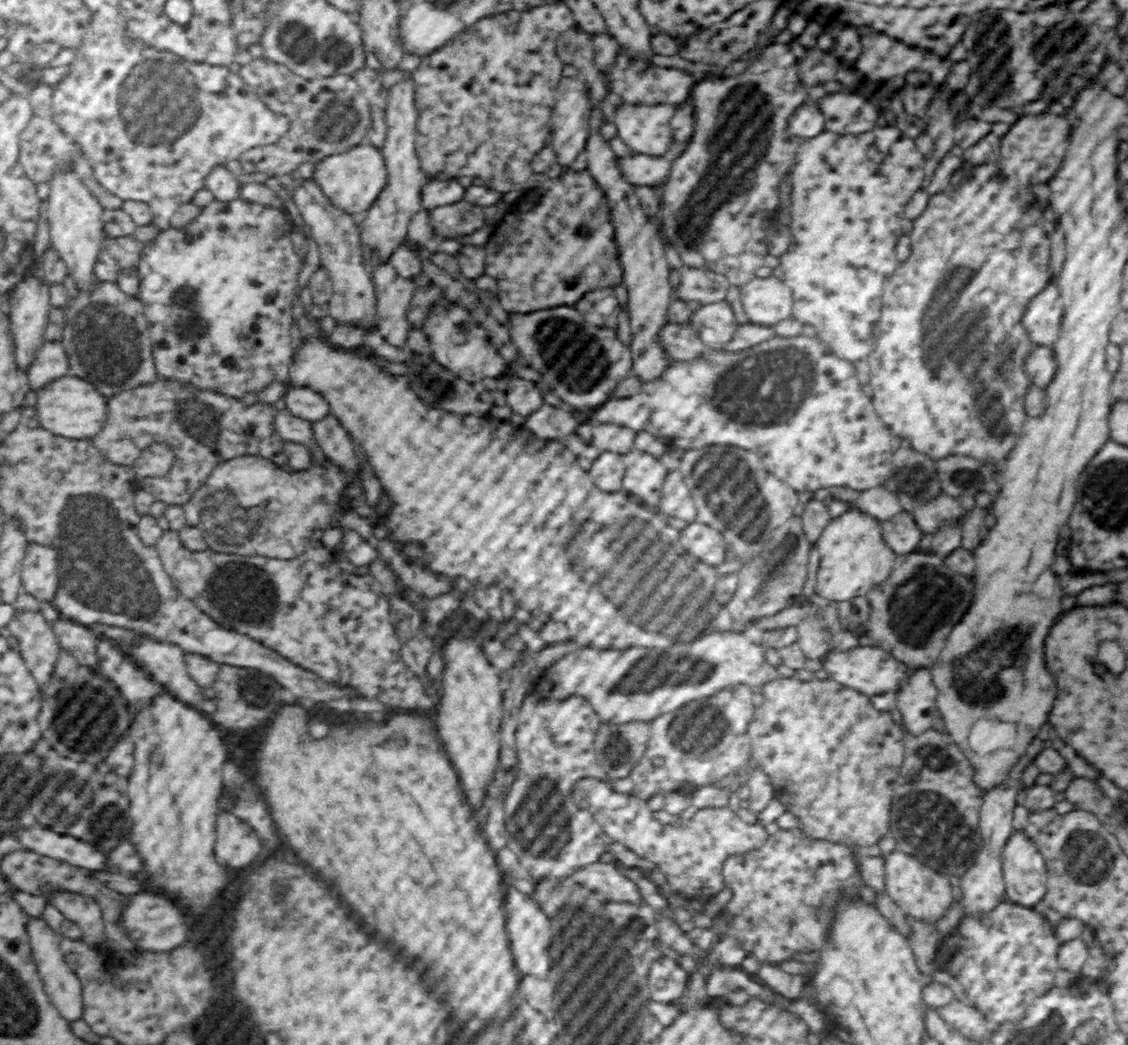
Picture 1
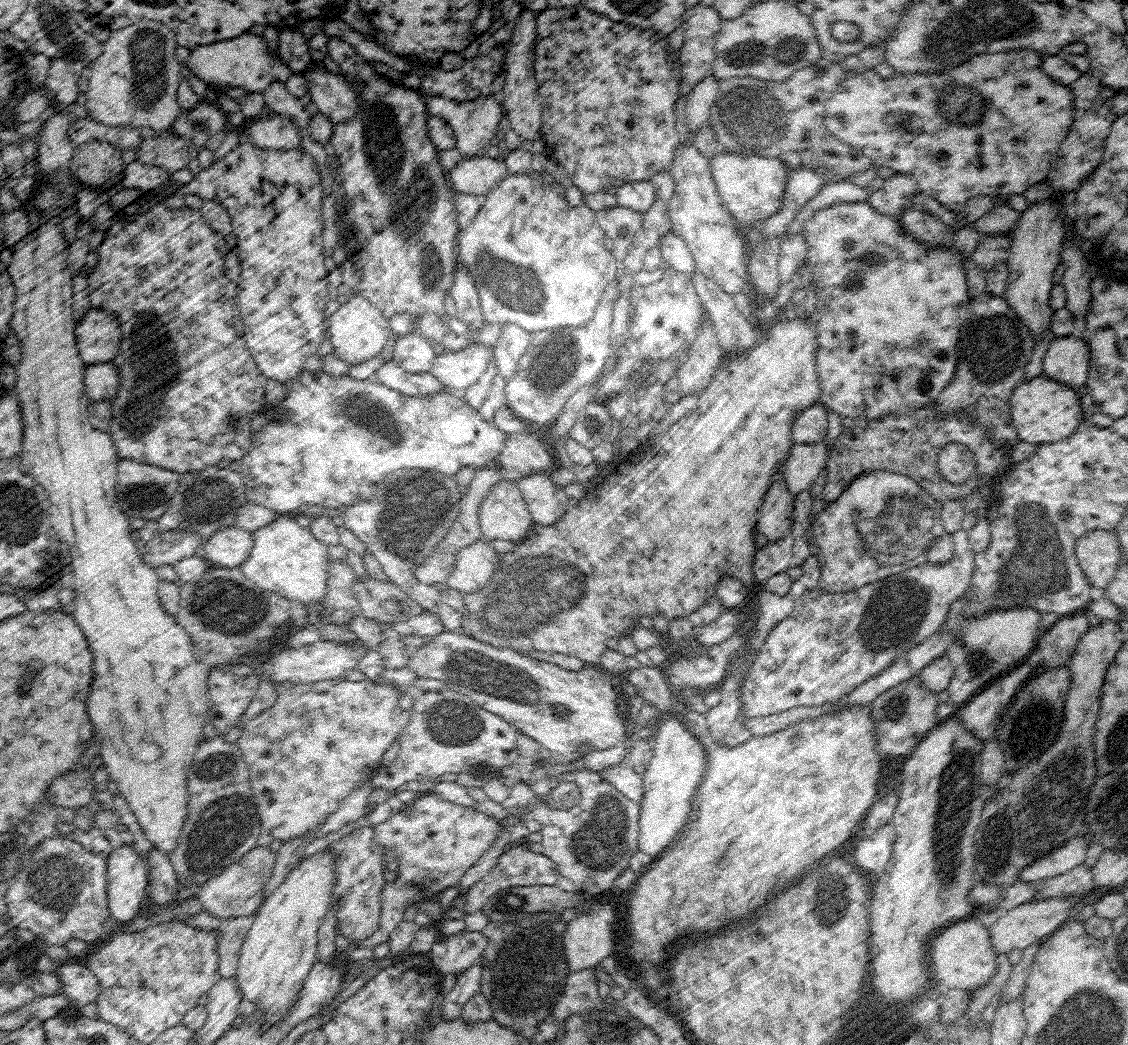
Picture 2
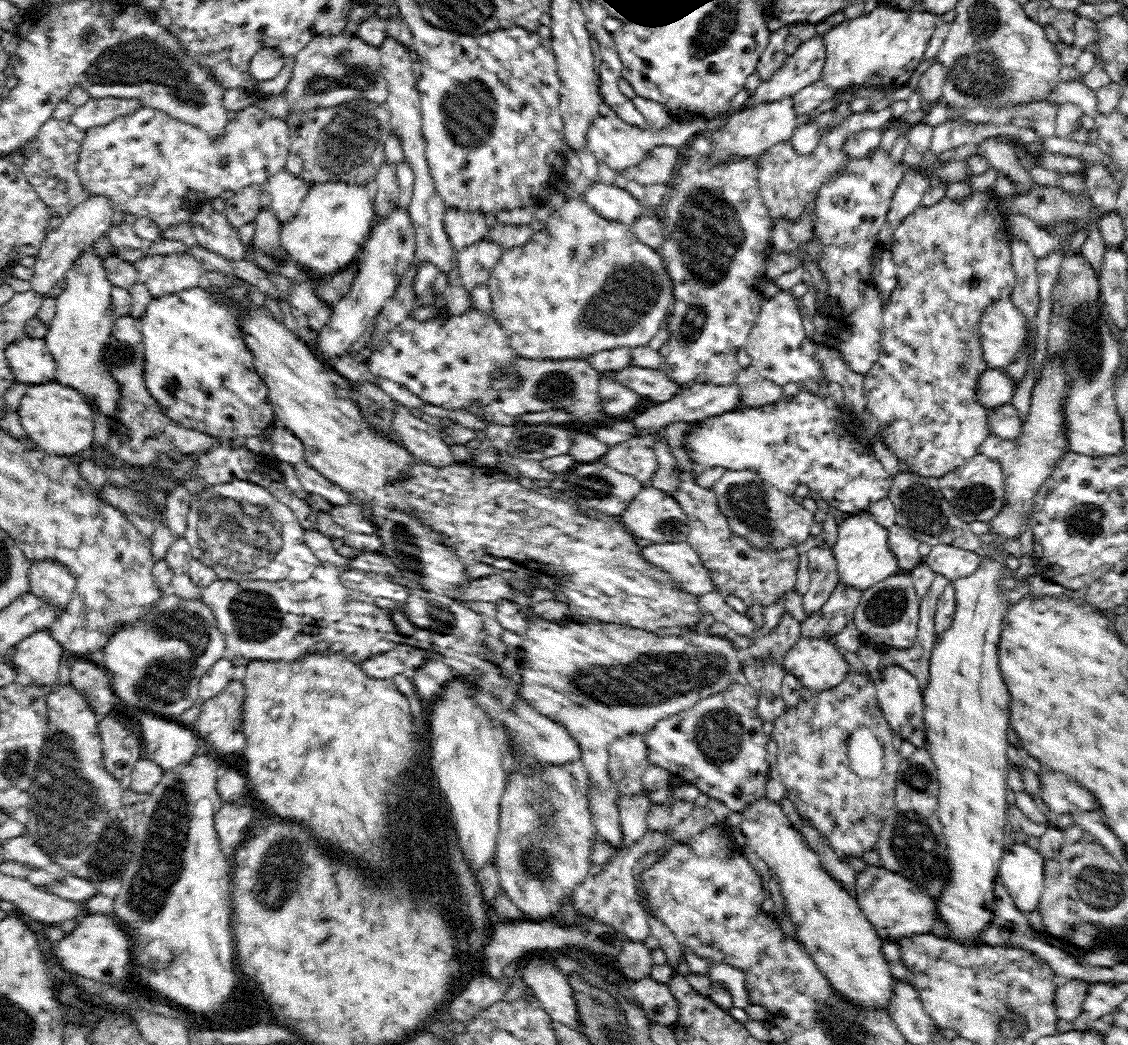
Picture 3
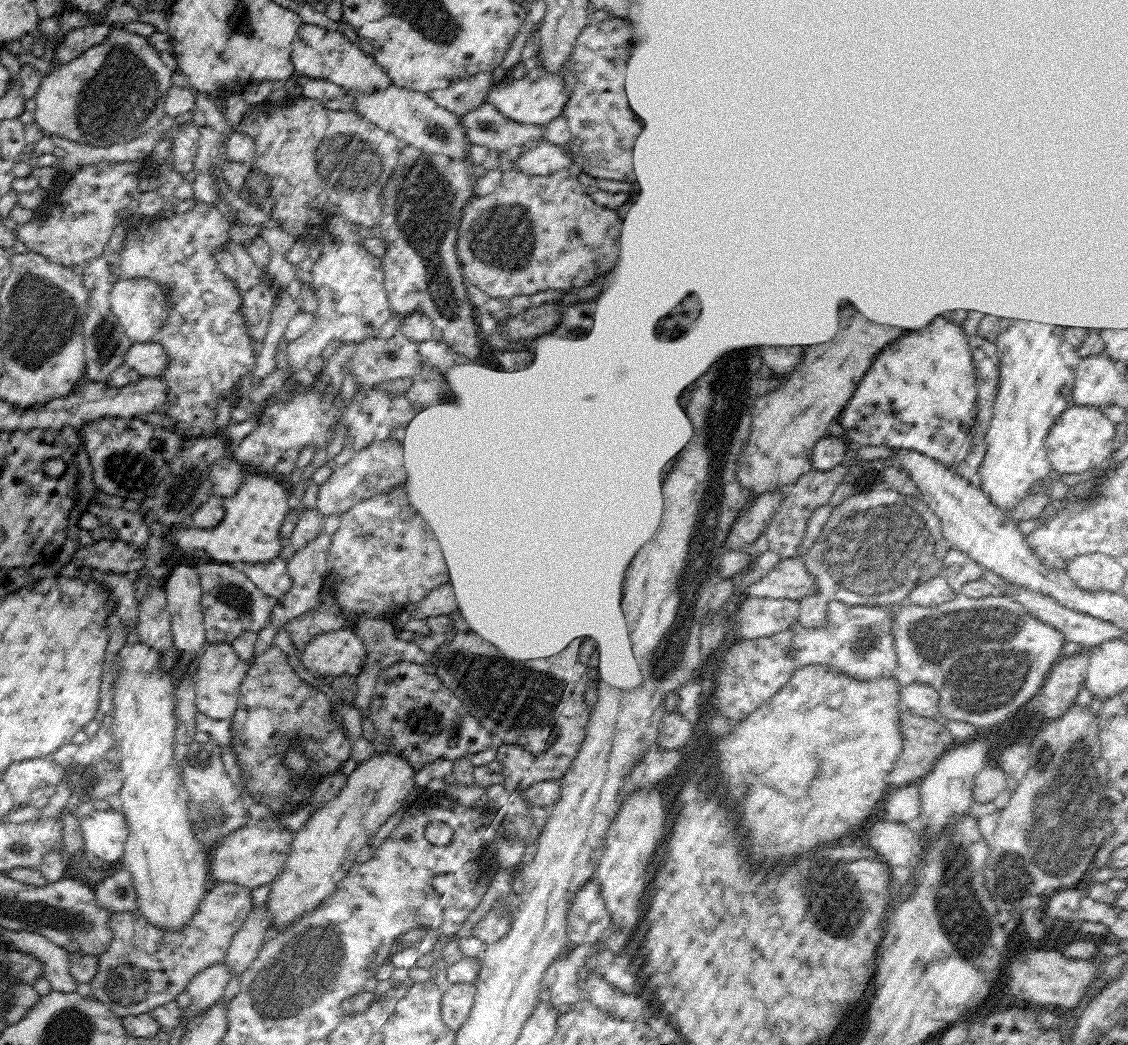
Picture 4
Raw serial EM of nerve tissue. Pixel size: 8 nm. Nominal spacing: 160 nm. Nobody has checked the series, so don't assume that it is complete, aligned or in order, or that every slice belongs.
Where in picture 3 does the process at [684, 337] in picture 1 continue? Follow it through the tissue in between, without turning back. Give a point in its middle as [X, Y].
[653, 382]

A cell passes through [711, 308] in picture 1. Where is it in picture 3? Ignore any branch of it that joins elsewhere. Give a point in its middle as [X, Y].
[722, 369]

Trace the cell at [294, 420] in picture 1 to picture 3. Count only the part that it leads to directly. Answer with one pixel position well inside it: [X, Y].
[312, 481]

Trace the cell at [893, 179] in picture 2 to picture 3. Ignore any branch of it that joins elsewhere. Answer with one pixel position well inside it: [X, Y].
[212, 229]

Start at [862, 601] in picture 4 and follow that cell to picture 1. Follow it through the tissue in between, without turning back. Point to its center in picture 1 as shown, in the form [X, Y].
[250, 506]

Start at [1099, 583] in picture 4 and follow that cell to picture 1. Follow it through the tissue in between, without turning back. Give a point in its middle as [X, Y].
[40, 568]

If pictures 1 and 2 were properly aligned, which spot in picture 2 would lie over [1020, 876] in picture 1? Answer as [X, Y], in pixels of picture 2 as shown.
[128, 896]

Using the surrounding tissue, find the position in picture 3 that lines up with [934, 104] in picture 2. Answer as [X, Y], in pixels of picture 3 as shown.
[189, 134]

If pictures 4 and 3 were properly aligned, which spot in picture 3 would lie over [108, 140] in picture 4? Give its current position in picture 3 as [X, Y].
[1002, 121]

